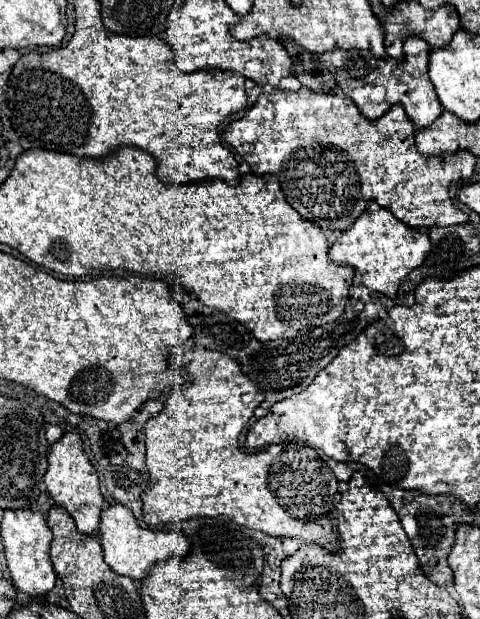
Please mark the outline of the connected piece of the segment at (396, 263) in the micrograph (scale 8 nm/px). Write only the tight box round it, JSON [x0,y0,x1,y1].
[330,202,430,298]

